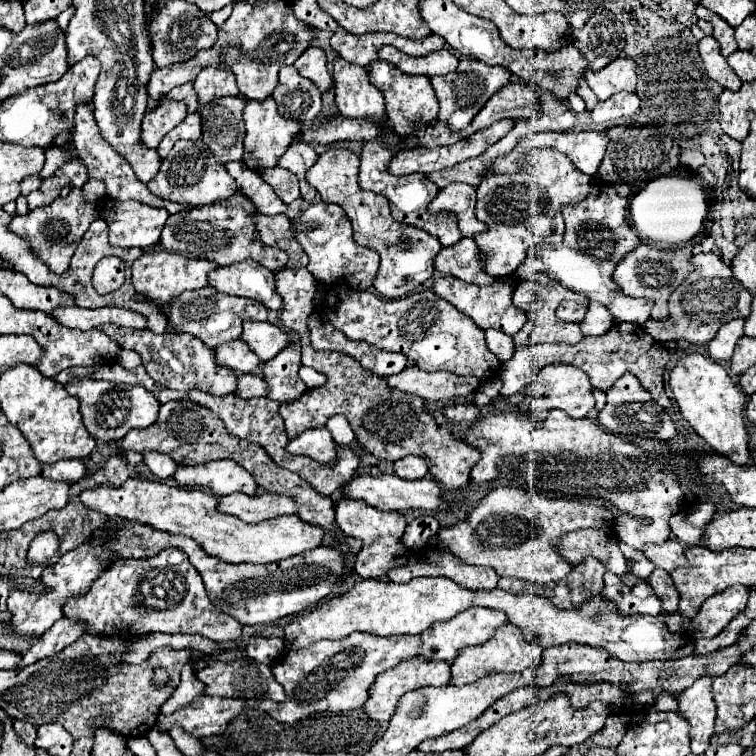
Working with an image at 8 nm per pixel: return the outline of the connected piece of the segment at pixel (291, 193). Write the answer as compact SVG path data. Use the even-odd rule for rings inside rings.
M275 166L275 168L267 168L259 174L273 190L275 194L285 202L285 204L291 204L293 200L299 198L299 180L293 172L281 168L281 166Z

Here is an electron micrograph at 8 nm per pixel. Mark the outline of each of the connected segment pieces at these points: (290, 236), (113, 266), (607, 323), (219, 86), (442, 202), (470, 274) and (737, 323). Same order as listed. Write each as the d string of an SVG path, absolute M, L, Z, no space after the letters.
M257 214L255 222L257 222L257 230L261 234L261 240L267 246L273 246L273 248L287 252L287 256L289 256L287 268L307 266L309 258L301 250L301 244L295 240L295 234L291 232L291 220L287 216L283 216L283 214L279 214L279 216Z
M105 256L95 266L95 290L109 294L121 288L125 282L125 260L117 256Z
M591 302L587 318L581 322L583 334L605 334L613 326L613 316L609 310L597 302Z
M205 68L195 80L195 90L199 94L201 104L207 104L213 98L221 96L237 96L235 74L223 68Z
M449 184L441 188L427 208L429 214L455 214L457 226L463 232L463 236L473 236L487 228L483 222L475 218L475 188L471 184Z
M461 238L455 246L443 248L433 262L435 270L443 276L455 276L459 280L487 286L493 284L499 278L487 276L481 270L481 254L477 254L477 244L471 242L471 238Z
M735 318L719 328L715 338L709 342L709 356L717 362L727 362L733 356L735 344L743 338L743 318Z

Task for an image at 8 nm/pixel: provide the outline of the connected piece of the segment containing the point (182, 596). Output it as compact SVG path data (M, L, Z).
M163 550L145 560L115 562L107 568L81 598L73 598L63 608L63 616L73 622L83 622L87 634L111 636L129 640L151 632L169 634L201 634L215 642L237 640L241 636L241 622L221 612L211 604L201 576L181 550Z

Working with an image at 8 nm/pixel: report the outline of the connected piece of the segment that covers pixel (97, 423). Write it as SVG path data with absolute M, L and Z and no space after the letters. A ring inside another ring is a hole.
M73 378L69 384L65 384L67 392L79 398L79 410L83 414L85 428L93 438L103 442L121 440L129 430L133 428L147 428L157 420L159 402L157 398L145 390L143 386L135 384L115 384L105 380L91 380L91 378Z

